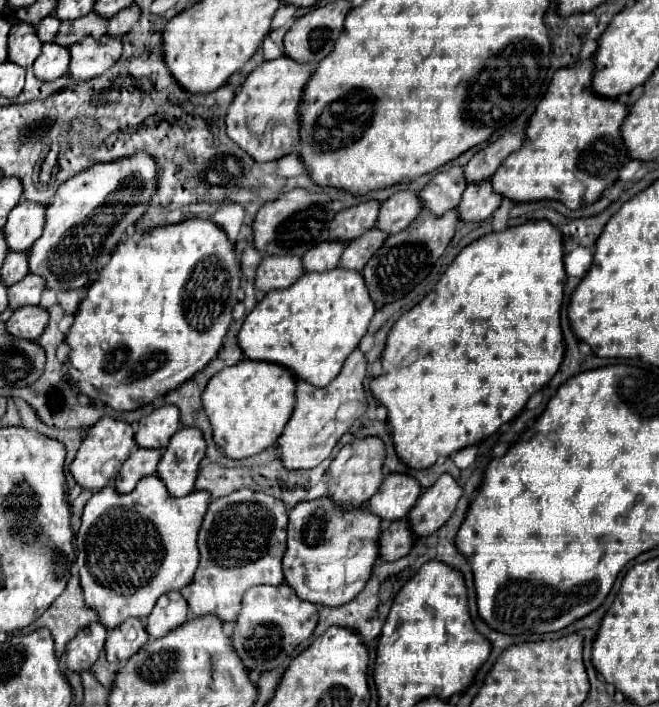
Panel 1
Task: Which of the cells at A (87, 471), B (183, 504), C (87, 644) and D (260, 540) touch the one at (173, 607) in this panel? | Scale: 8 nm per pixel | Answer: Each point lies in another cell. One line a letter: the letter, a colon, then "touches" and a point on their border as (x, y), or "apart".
A: apart
B: touches (158, 599)
C: apart
D: touches (186, 602)

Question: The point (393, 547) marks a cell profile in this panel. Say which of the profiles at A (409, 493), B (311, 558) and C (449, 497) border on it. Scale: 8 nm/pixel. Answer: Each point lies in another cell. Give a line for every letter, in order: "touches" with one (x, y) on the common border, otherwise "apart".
A: touches (393, 520)
B: touches (377, 540)
C: touches (409, 528)

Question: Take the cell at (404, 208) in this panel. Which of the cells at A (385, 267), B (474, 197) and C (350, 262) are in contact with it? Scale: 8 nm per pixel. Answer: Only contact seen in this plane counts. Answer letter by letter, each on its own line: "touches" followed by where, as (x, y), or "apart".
A: touches (406, 227)
B: apart
C: touches (381, 230)

